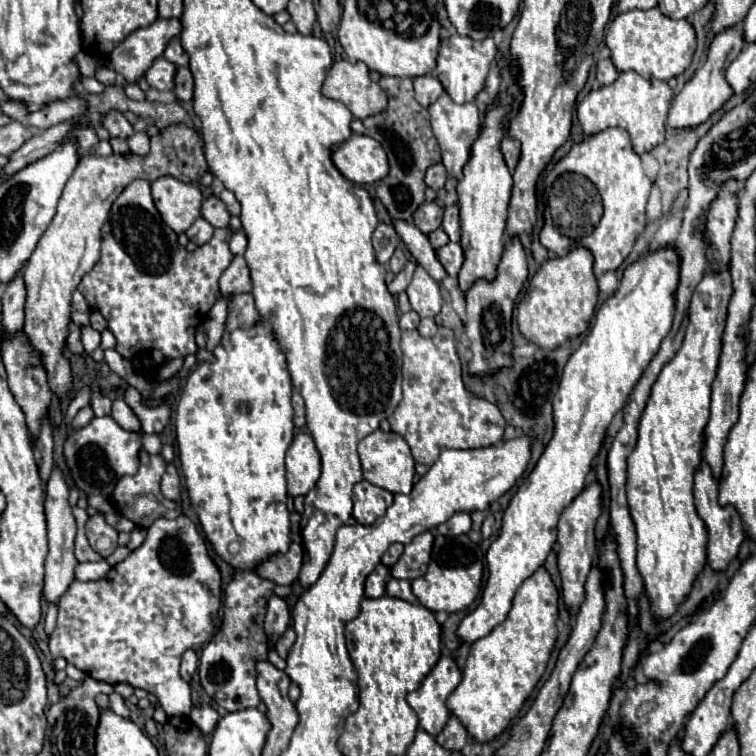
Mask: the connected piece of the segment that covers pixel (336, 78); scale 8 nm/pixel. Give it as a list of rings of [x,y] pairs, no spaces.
[[[335,61],[323,83],[323,95],[341,101],[357,119],[379,115],[387,109],[387,95],[369,79],[365,63]]]

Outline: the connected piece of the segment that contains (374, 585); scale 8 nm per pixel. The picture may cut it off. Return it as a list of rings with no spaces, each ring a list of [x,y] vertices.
[[[377,565],[373,573],[365,581],[365,595],[367,597],[381,597],[385,595],[385,583],[389,579],[389,569],[385,565]]]

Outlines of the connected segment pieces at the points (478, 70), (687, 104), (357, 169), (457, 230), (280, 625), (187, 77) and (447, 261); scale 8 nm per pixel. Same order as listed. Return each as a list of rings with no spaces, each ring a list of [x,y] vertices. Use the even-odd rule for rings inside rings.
[[[467,35],[443,37],[441,39],[441,49],[439,49],[439,59],[437,59],[435,75],[441,81],[441,85],[445,87],[447,95],[455,103],[469,103],[469,101],[475,99],[475,95],[479,91],[485,89],[489,65],[495,59],[495,55],[497,55],[497,47],[495,47],[491,37],[487,37],[483,41],[475,41],[475,39],[467,37]]]
[[[727,29],[727,31],[721,31],[715,35],[715,39],[711,41],[705,65],[701,69],[697,69],[695,77],[681,89],[681,93],[675,97],[675,101],[669,109],[669,117],[667,117],[669,129],[695,129],[695,127],[703,125],[715,111],[719,111],[731,99],[733,89],[729,89],[727,81],[725,81],[725,69],[741,53],[743,45],[745,45],[743,37],[737,29]]]
[[[353,133],[345,143],[333,149],[335,167],[357,185],[371,185],[389,173],[387,155],[379,141]]]
[[[451,205],[445,207],[445,217],[443,217],[443,229],[449,235],[451,241],[459,241],[461,239],[461,225],[459,225],[459,207]]]
[[[273,595],[267,603],[267,613],[265,613],[265,623],[263,623],[263,629],[265,629],[265,635],[269,637],[269,661],[277,667],[277,669],[285,669],[285,661],[277,655],[275,651],[275,641],[283,635],[283,631],[289,627],[289,607],[287,603]]]
[[[187,67],[177,69],[175,95],[177,95],[179,101],[191,101],[191,97],[193,97],[193,75]]]
[[[447,243],[445,247],[437,249],[437,257],[441,261],[441,265],[445,267],[445,271],[449,273],[449,277],[457,277],[461,265],[463,265],[463,249],[459,243]]]

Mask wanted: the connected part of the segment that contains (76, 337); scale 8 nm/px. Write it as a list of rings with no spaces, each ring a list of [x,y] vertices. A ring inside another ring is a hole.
[[[71,321],[69,323],[69,335],[67,335],[67,347],[75,353],[75,355],[83,355],[83,345],[81,345],[81,331],[79,327]]]

